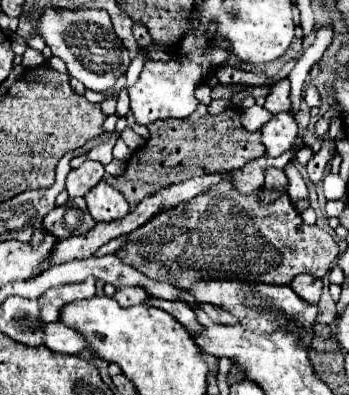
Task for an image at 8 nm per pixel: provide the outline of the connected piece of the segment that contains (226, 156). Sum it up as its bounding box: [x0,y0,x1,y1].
[106,106,264,210]

